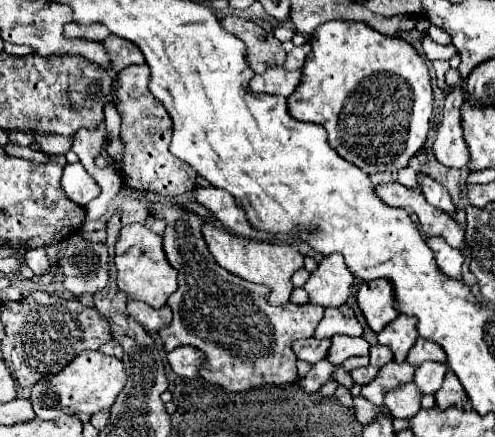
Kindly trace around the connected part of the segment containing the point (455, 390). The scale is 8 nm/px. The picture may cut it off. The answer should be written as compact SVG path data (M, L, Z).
M451 370L445 374L443 386L435 394L435 400L437 400L437 406L441 410L445 410L445 408L467 408L467 404L469 404L467 394L463 394L461 382L455 378L455 374Z

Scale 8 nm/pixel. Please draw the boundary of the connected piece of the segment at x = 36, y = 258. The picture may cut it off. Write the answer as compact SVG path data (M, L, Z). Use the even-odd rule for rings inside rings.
M29 246L27 248L27 254L25 254L25 262L29 264L29 268L37 274L37 276L41 276L41 274L45 274L47 270L49 270L49 262L47 262L47 254L45 254L45 248L41 248L41 246Z

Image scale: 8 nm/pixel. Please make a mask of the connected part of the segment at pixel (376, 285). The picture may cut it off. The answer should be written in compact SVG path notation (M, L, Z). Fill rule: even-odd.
M387 278L363 282L357 302L373 332L381 332L399 314L395 308L395 288Z

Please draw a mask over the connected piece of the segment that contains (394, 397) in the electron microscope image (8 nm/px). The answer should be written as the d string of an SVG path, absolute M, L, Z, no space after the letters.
M413 382L403 384L385 394L385 406L391 410L395 418L413 418L413 414L419 412L421 408L419 404L421 404L421 394Z

